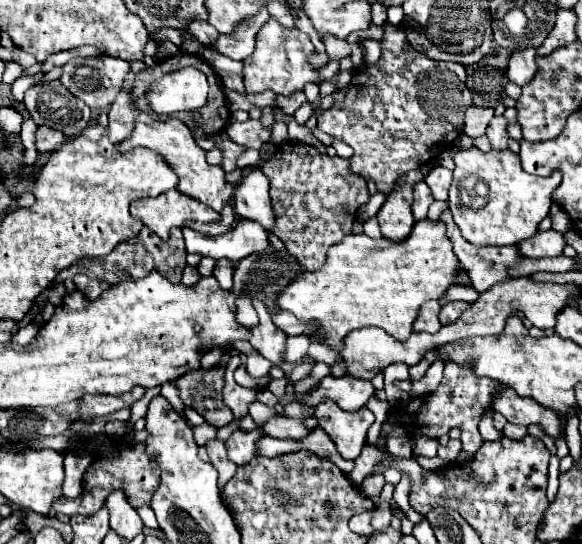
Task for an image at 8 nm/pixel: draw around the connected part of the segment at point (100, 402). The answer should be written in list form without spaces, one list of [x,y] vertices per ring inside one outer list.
[[[132,389],[124,395],[84,395],[78,399],[78,419],[90,423],[98,417],[108,417],[120,409],[130,407],[134,401],[138,401],[144,395],[144,389]]]

